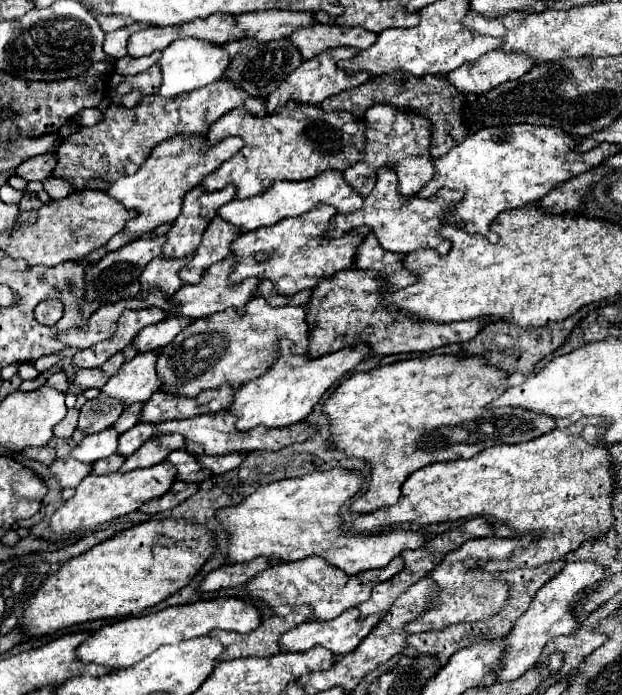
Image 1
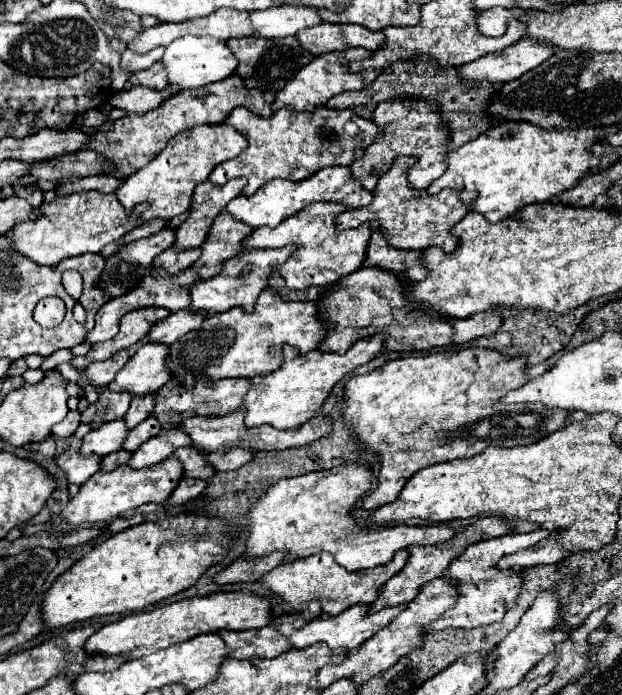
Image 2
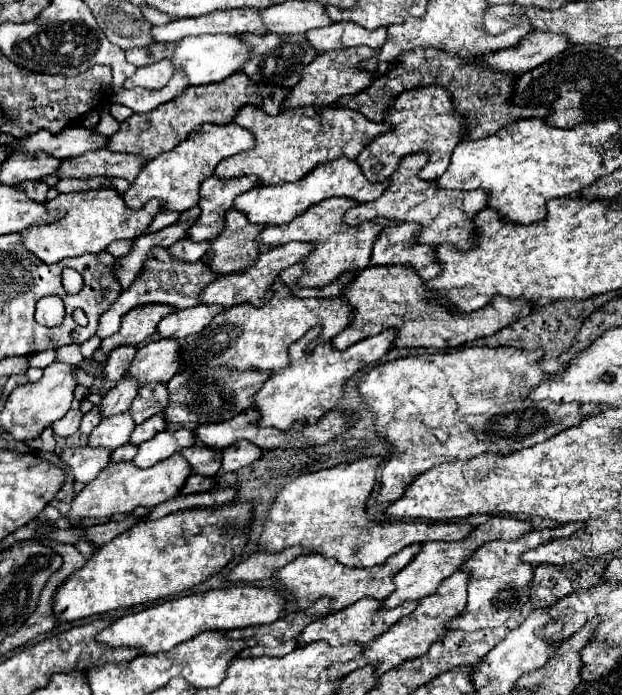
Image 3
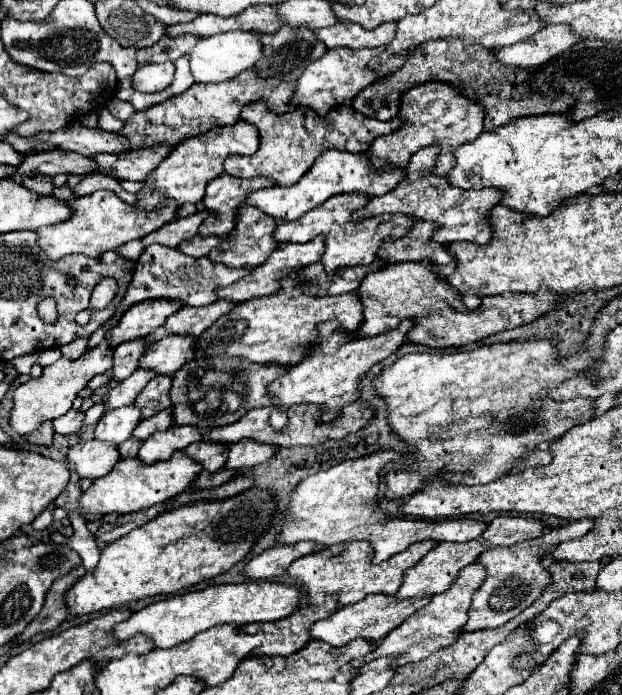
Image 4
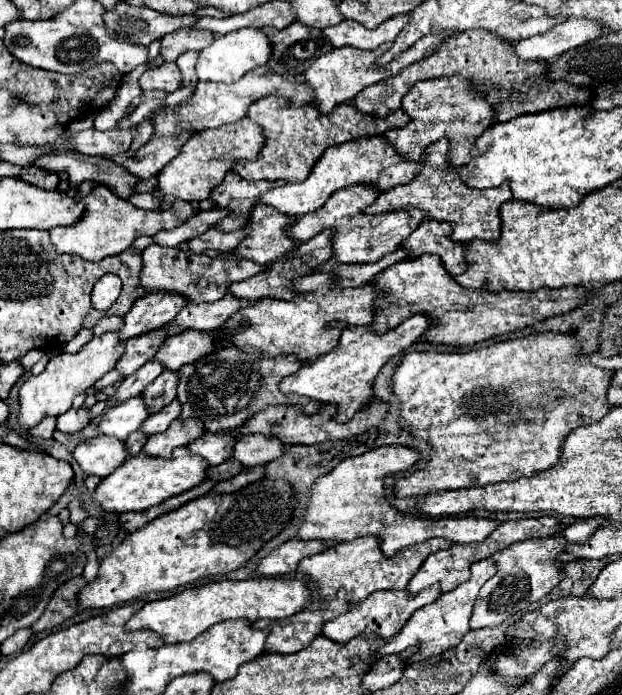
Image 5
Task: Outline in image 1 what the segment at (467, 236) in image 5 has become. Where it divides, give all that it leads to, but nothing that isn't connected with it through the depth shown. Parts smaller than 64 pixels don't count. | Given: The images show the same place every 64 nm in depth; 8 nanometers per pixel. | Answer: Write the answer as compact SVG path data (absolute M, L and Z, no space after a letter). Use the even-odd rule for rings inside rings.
M390 166L380 168L376 188L370 196L364 198L364 208L352 212L352 214L336 214L330 222L330 230L326 232L328 238L340 238L342 234L358 228L358 226L370 226L372 234L380 240L380 246L390 252L408 254L420 248L434 248L440 254L448 254L450 242L440 236L440 226L444 224L444 214L448 212L450 204L456 204L462 200L462 192L456 190L440 190L436 200L420 198L420 196L402 196L398 192L398 180L396 172Z

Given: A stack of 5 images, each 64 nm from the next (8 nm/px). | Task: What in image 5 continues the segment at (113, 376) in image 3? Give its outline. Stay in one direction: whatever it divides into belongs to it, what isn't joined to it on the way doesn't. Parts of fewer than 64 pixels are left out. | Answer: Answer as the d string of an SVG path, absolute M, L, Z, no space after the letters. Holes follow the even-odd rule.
M158 328L152 330L148 334L130 338L126 342L126 352L124 356L118 360L116 368L124 374L130 376L132 372L136 372L142 364L146 364L148 360L154 358L154 354L158 352L158 348L164 344L164 340L168 338L168 330L166 328Z

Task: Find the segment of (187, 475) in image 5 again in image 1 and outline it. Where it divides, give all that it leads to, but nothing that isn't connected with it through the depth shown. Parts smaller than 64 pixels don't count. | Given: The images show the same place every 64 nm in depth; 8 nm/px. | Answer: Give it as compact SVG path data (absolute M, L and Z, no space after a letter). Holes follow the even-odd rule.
M162 462L152 468L144 468L144 470L132 470L128 474L120 474L120 472L106 474L106 476L90 474L80 482L80 486L76 488L76 494L70 500L66 500L62 508L54 512L50 528L56 536L72 534L76 530L94 532L98 526L138 510L144 502L164 496L176 482L176 474L178 472L170 462Z

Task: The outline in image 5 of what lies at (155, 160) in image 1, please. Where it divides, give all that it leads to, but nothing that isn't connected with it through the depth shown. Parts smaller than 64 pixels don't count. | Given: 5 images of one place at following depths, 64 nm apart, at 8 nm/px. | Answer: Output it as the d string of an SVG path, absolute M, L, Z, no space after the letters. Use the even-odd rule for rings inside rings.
M250 118L238 120L236 124L224 124L220 128L210 128L210 130L202 130L196 136L192 136L180 150L180 154L176 158L172 158L164 170L158 174L158 190L164 194L164 208L166 204L172 204L174 200L186 200L186 202L202 202L210 198L210 190L220 184L226 176L226 172L230 172L234 168L234 164L240 160L240 156L244 158L254 158L258 156L260 148L264 146L264 136L262 136L262 126L252 122Z

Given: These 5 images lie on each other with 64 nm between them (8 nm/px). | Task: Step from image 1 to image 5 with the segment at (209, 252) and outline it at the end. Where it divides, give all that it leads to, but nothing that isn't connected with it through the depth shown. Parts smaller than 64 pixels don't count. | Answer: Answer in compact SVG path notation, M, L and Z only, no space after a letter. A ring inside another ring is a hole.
M258 204L250 216L250 234L240 242L234 254L240 258L250 258L258 264L270 264L288 258L288 252L296 250L296 240L286 234L290 224L294 224L294 218L284 216L272 206Z

